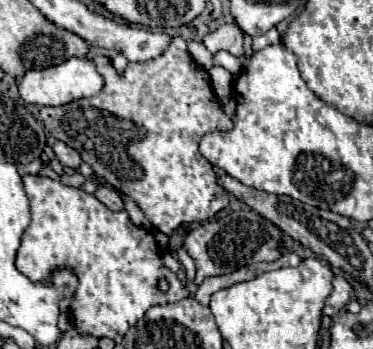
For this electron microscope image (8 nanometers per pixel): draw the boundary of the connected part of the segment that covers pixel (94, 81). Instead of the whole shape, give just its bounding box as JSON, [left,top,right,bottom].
[18,58,102,106]

